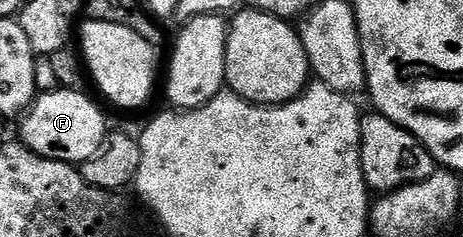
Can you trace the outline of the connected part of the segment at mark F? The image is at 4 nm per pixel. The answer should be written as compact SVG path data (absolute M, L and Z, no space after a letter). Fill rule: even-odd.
M83 90L42 93L22 117L18 125L18 139L29 150L50 160L78 166L93 158L103 147L109 135L109 127L102 110L85 93Z

